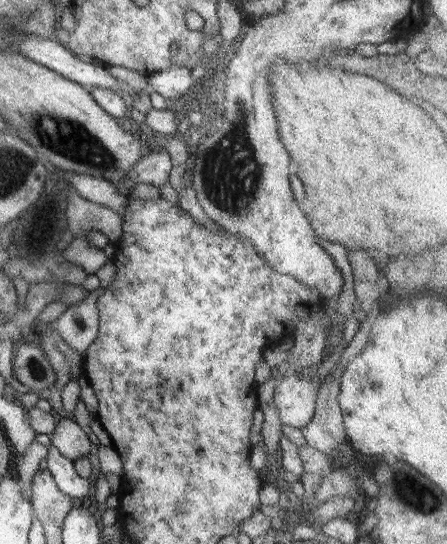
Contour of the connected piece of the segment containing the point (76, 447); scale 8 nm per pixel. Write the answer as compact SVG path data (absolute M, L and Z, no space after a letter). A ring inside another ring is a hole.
M57 419L51 435L48 436L53 448L68 460L74 461L90 454L91 443L74 419Z

